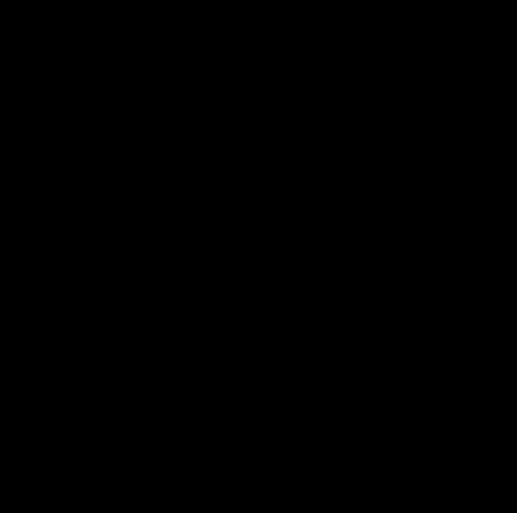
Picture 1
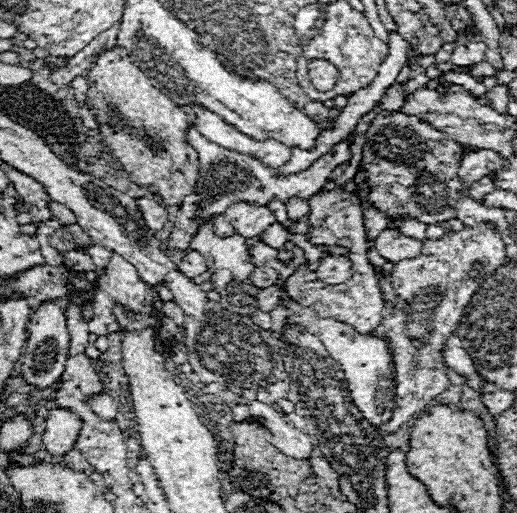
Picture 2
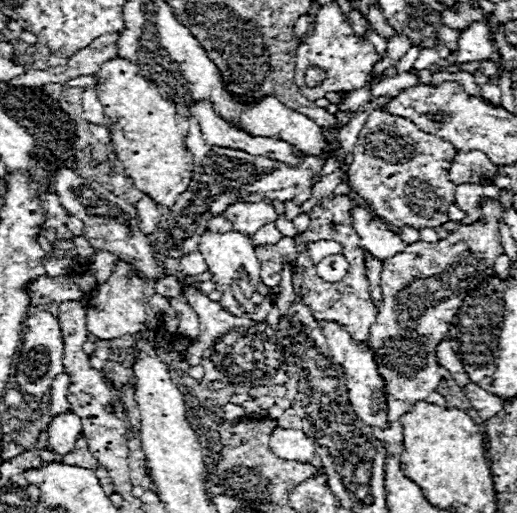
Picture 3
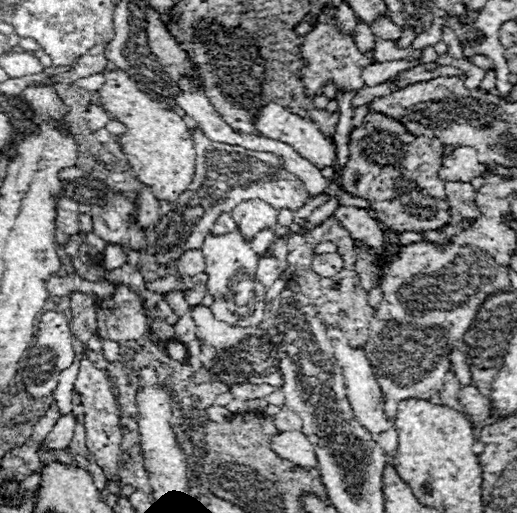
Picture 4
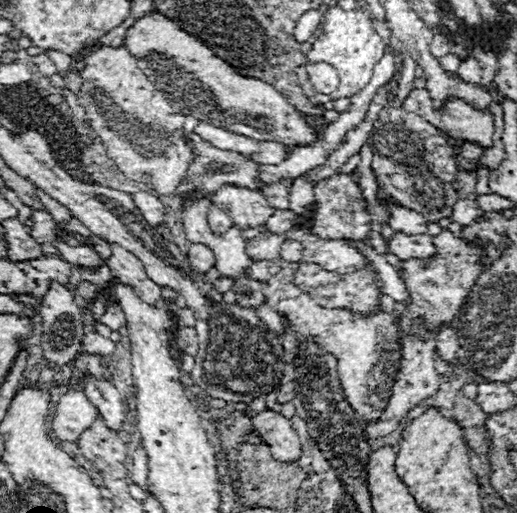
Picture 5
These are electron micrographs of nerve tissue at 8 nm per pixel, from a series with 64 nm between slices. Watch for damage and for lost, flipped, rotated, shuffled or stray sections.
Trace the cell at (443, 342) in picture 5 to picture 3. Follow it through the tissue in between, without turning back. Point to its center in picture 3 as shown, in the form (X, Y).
(448, 359)

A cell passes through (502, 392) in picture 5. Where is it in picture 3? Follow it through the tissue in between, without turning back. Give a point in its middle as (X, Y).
(487, 404)

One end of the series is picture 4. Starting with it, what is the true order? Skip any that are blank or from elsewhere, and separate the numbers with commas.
4, 3, 2, 5

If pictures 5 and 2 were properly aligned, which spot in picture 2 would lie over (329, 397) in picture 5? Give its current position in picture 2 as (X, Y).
(332, 399)

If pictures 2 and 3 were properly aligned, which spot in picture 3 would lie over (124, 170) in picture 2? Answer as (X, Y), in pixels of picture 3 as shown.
(126, 175)

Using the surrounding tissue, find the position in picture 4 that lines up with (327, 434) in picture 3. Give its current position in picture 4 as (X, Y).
(326, 434)

